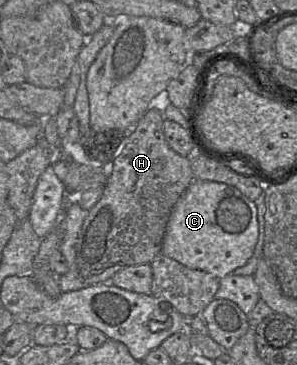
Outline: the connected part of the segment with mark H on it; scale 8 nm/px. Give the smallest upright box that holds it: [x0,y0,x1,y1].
[76,106,195,286]

